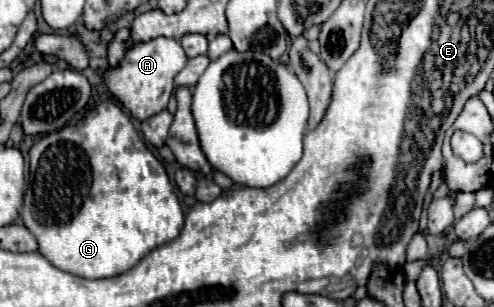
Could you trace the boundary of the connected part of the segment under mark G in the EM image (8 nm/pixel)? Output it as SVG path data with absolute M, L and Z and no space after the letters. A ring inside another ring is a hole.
M104 101L100 103L94 111L90 111L84 119L80 119L76 125L68 125L56 133L44 135L42 139L38 139L32 149L30 149L30 187L24 195L24 207L22 207L22 219L24 225L28 227L28 231L36 237L38 241L38 251L58 269L64 269L66 273L84 277L84 279L104 279L104 277L114 277L120 275L128 269L132 269L132 265L136 265L140 261L140 257L144 257L144 253L150 253L152 249L156 249L156 245L164 245L164 241L174 241L184 225L184 213L182 207L178 203L178 197L170 185L170 179L162 167L162 163L152 155L152 151L144 145L144 141L138 137L138 131L134 129L130 117L122 111L122 107L118 107L114 101Z

